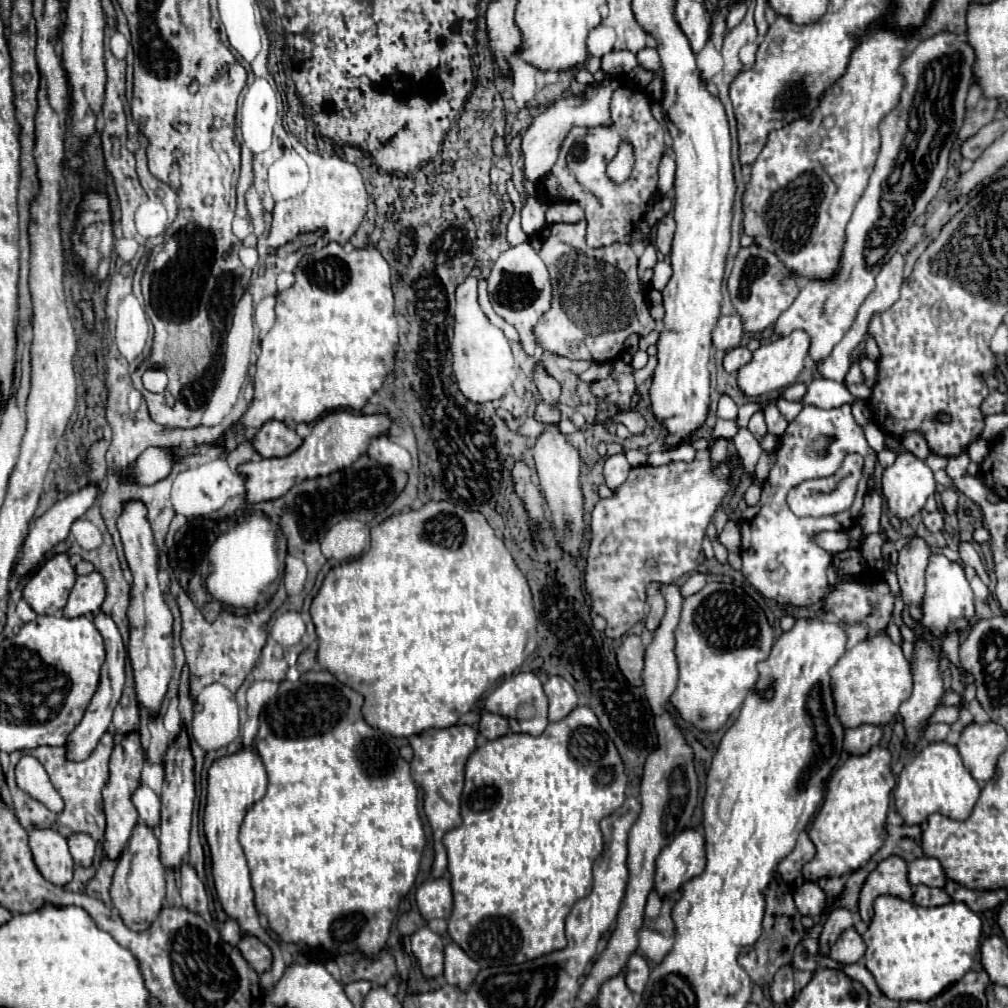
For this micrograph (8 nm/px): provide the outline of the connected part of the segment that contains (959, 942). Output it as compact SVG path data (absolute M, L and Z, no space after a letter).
M883 895L875 901L875 915L869 923L869 929L863 935L867 945L865 967L877 981L877 987L883 995L893 1001L931 1001L943 989L959 981L973 965L973 959L979 951L981 937L981 919L965 903L947 903L941 907L919 907L913 901L903 901L899 897Z

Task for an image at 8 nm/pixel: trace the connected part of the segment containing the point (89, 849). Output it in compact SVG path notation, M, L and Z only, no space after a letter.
M71 833L71 837L67 841L69 841L69 851L71 851L73 859L85 867L91 865L97 843L87 833Z

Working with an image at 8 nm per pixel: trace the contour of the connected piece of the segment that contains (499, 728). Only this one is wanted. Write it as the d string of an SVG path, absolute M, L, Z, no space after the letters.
M483 711L483 717L479 721L479 733L487 739L497 739L497 737L503 737L509 733L509 723L503 715L497 715L497 713L489 713L489 711Z

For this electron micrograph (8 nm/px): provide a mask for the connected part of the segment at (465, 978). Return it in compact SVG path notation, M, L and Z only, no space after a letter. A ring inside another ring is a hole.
M447 943L445 945L445 979L451 985L457 987L469 987L479 973L479 965L457 945Z

